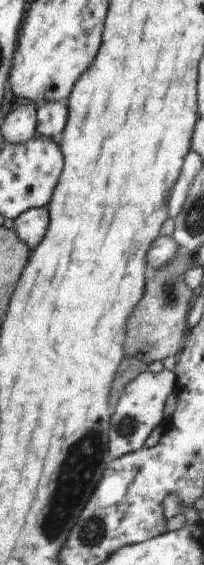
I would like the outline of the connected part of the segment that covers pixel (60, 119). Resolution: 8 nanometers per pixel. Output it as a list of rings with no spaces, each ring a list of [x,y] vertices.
[[[67,101],[41,103],[36,108],[36,118],[37,135],[58,140],[68,120]]]

